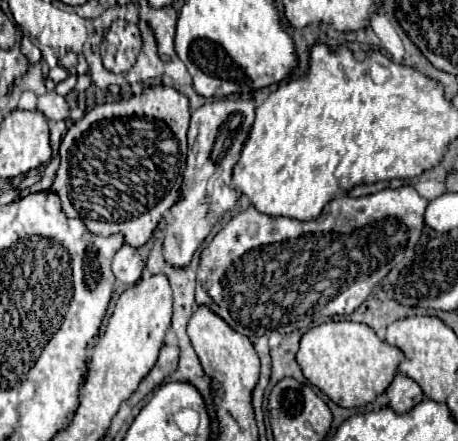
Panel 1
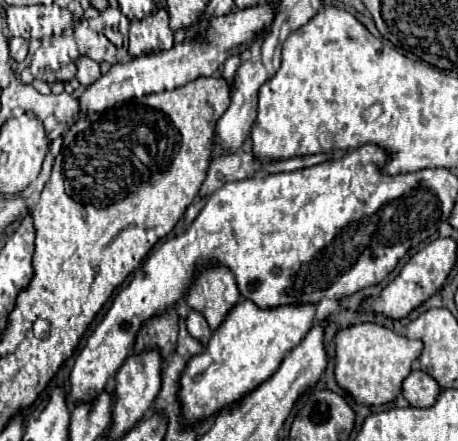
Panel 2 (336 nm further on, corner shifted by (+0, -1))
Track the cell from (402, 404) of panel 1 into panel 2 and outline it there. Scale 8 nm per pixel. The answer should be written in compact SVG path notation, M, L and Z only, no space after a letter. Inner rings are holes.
M413 370L405 380L403 380L403 396L405 400L415 406L415 408L429 408L435 404L441 388L439 384L425 372Z

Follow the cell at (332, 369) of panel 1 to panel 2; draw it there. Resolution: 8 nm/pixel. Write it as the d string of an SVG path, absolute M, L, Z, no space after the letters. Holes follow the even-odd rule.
M375 322L351 324L335 334L335 382L347 390L357 404L381 406L401 394L401 382L411 372L411 364L419 358L423 344L395 334Z

